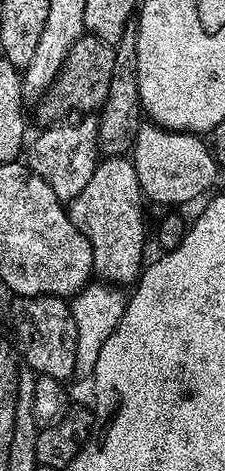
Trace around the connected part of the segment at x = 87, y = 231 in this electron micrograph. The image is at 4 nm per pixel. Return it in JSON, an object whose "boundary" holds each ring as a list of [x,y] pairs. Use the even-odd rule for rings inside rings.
{"boundary":[[[129,157],[102,158],[83,193],[68,204],[71,221],[91,245],[93,269],[98,280],[113,285],[136,284],[146,262],[145,205],[139,177]]]}

